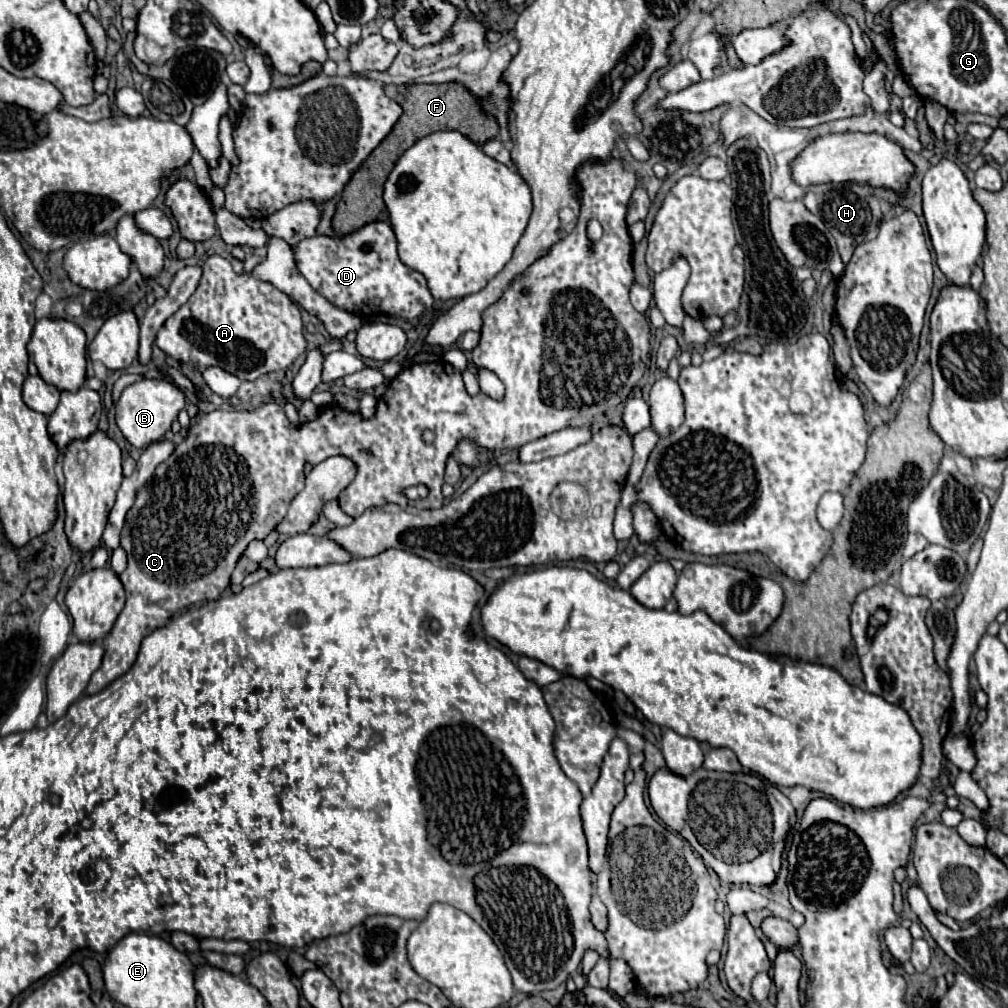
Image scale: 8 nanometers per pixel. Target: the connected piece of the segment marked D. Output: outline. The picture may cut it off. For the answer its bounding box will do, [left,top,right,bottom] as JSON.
[294,222,434,320]

